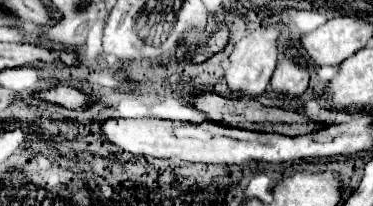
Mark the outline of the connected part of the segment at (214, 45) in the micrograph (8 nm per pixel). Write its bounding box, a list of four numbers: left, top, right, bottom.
[192,25,228,63]

